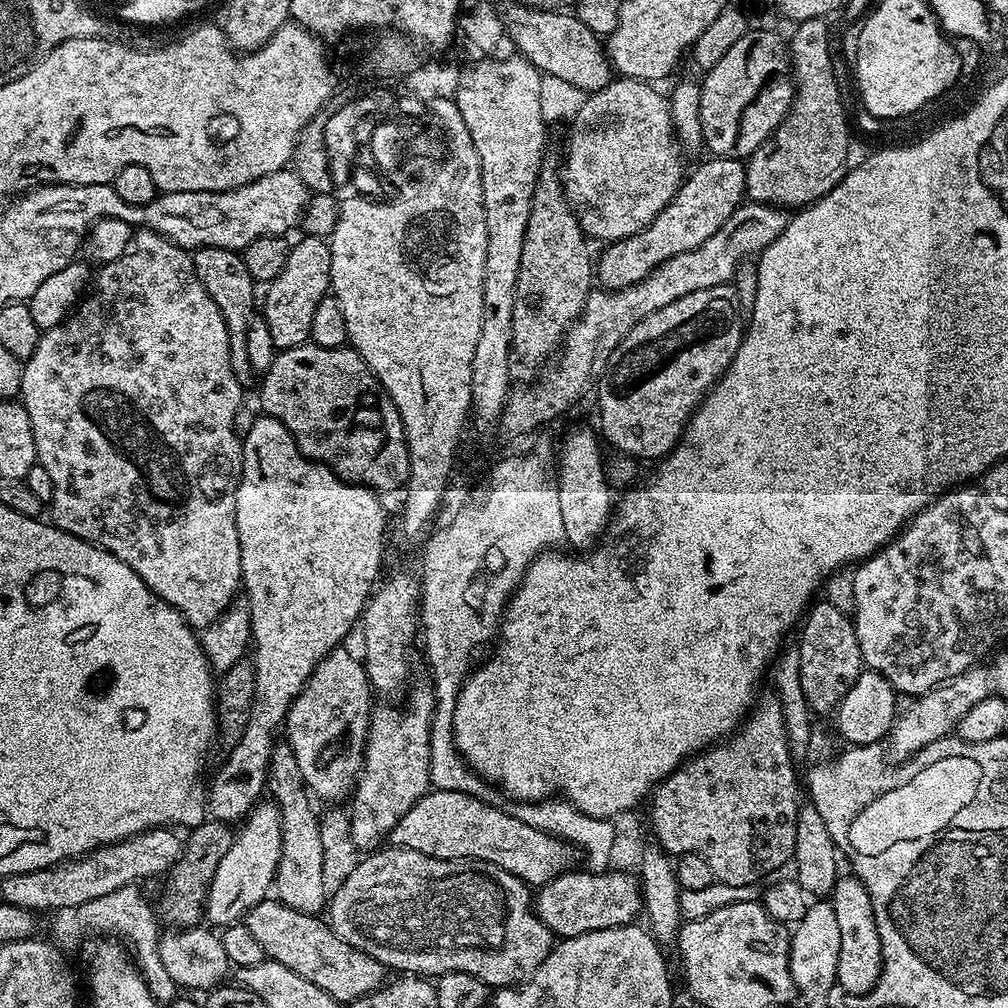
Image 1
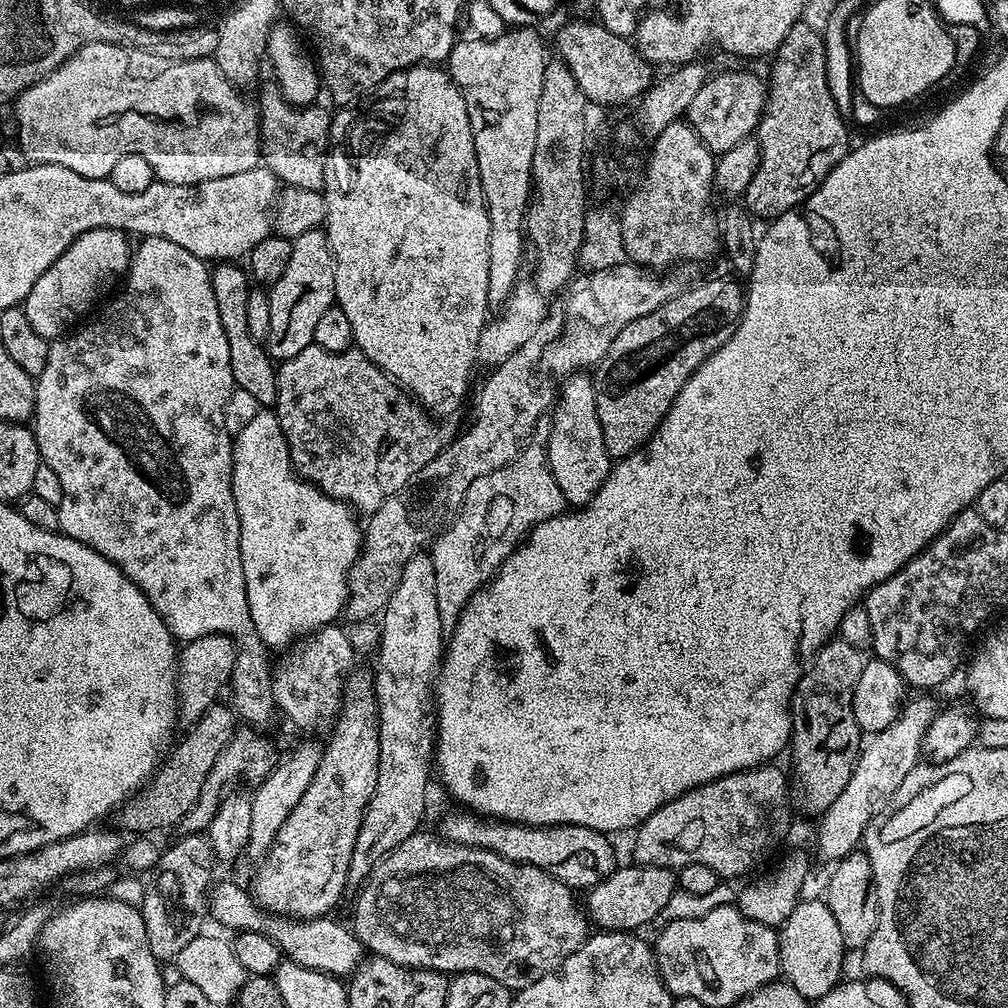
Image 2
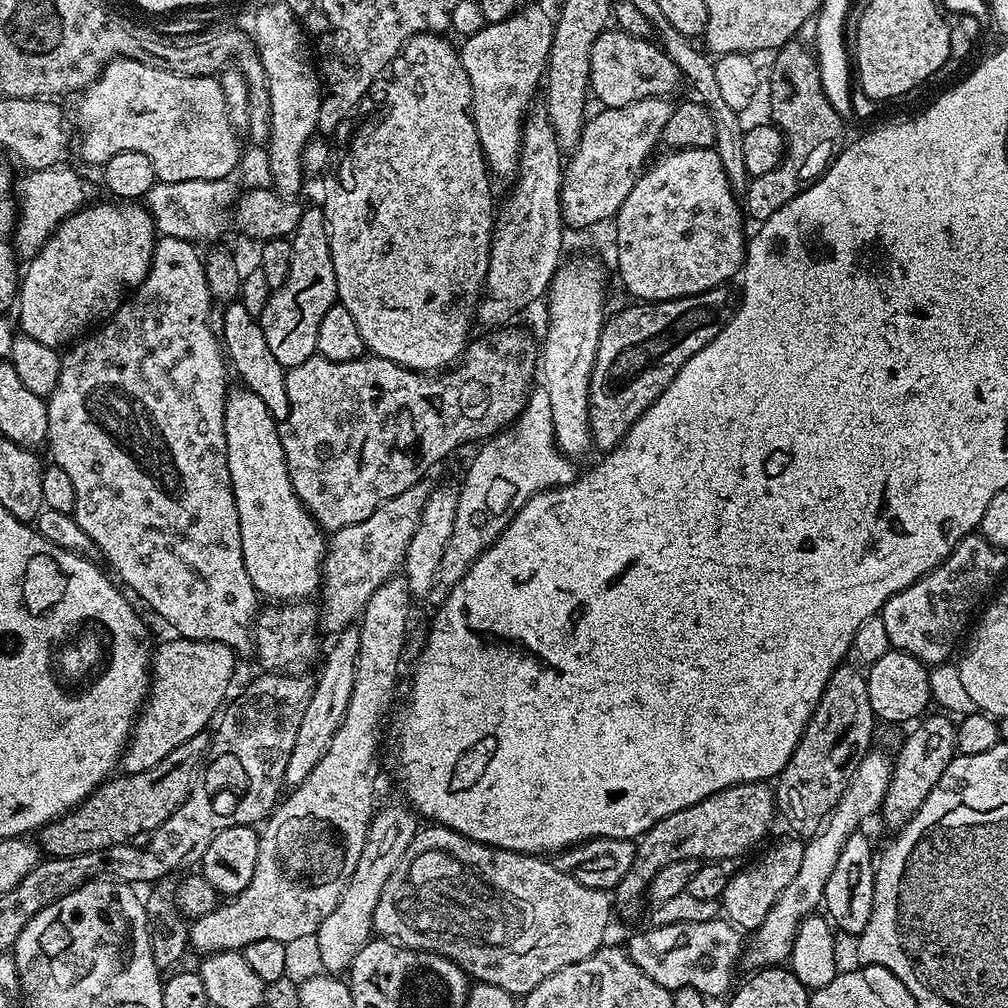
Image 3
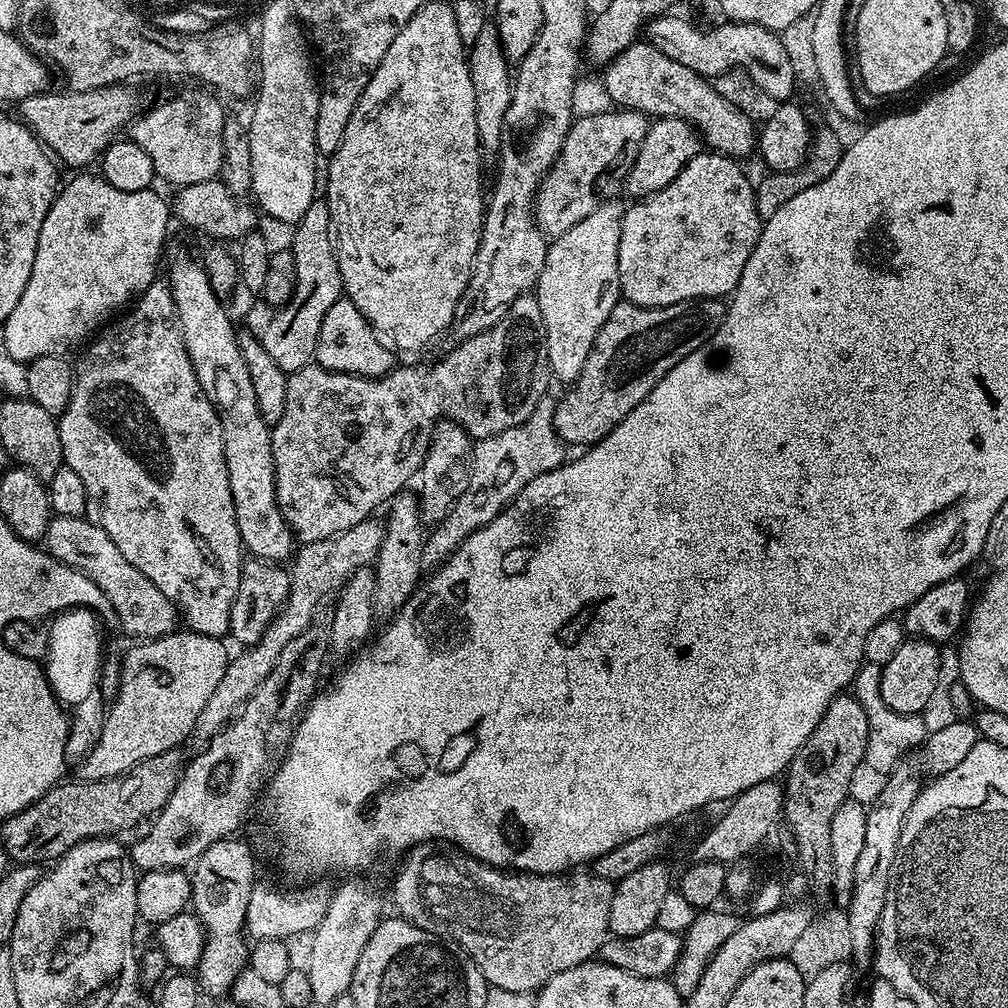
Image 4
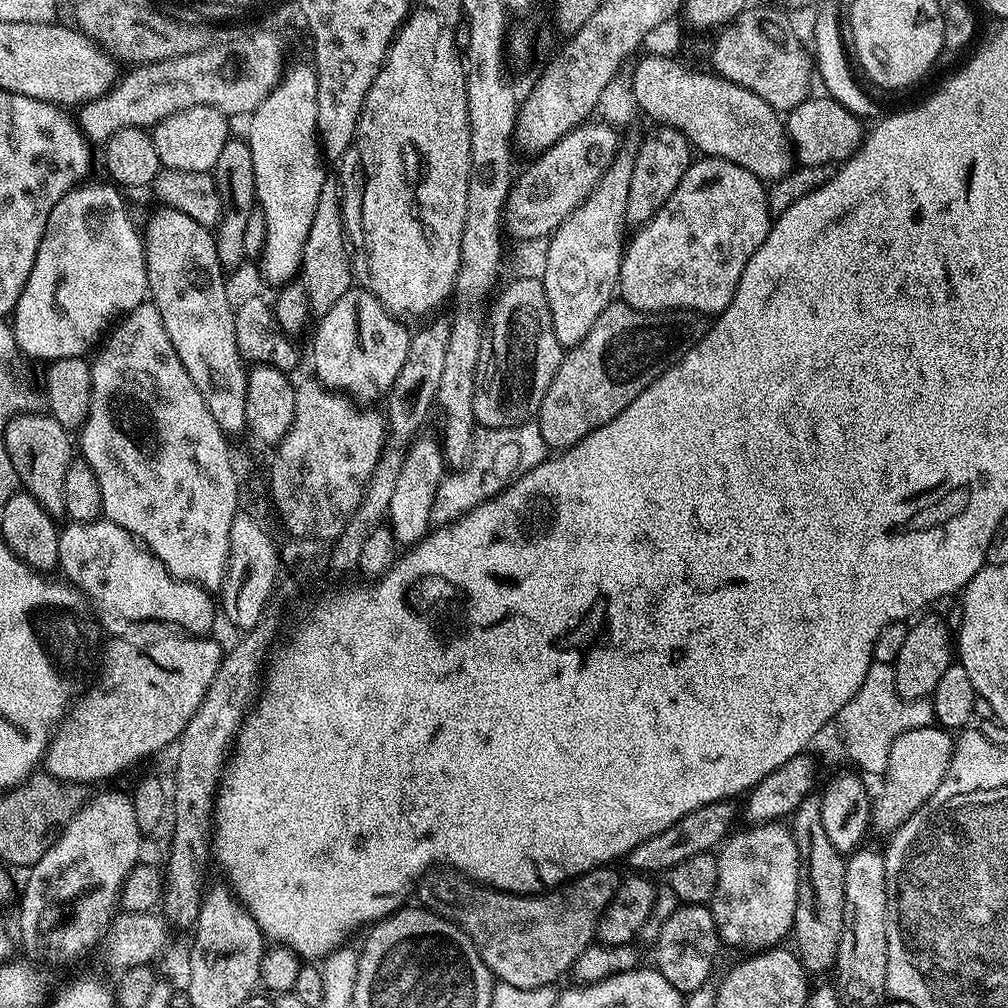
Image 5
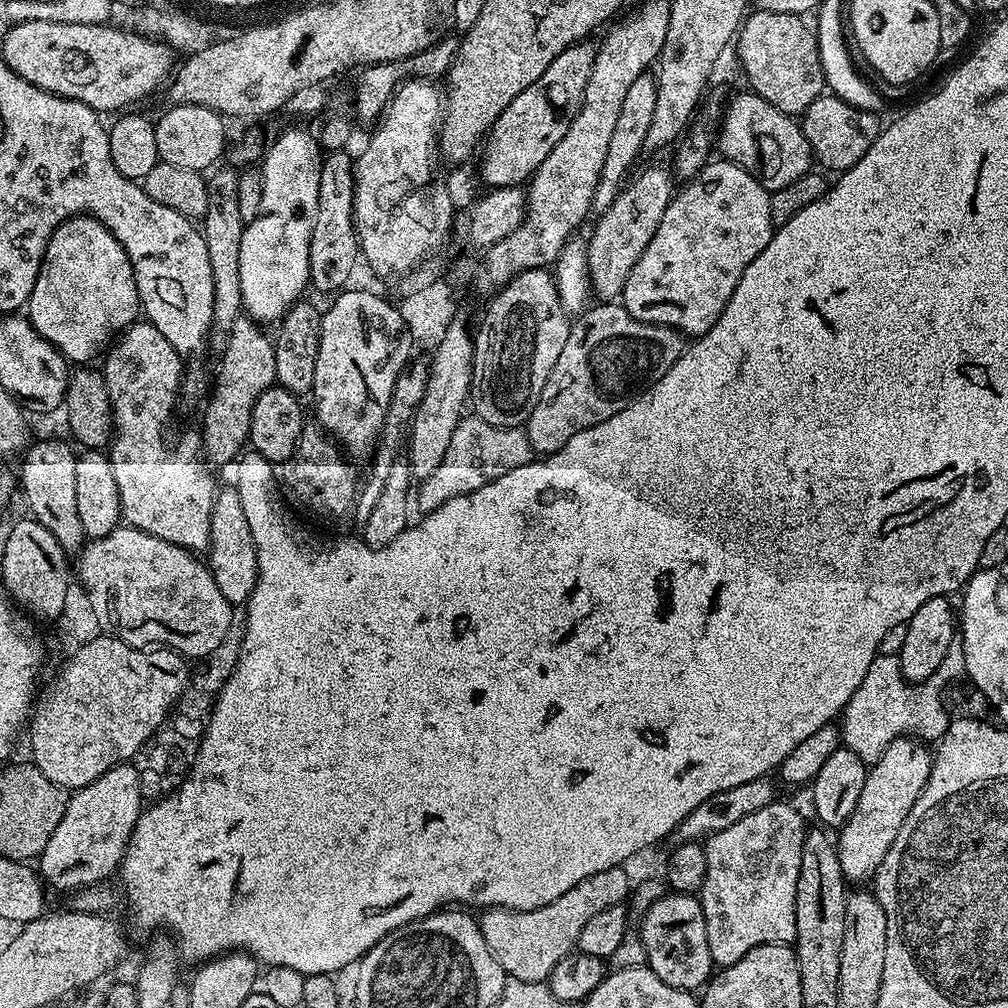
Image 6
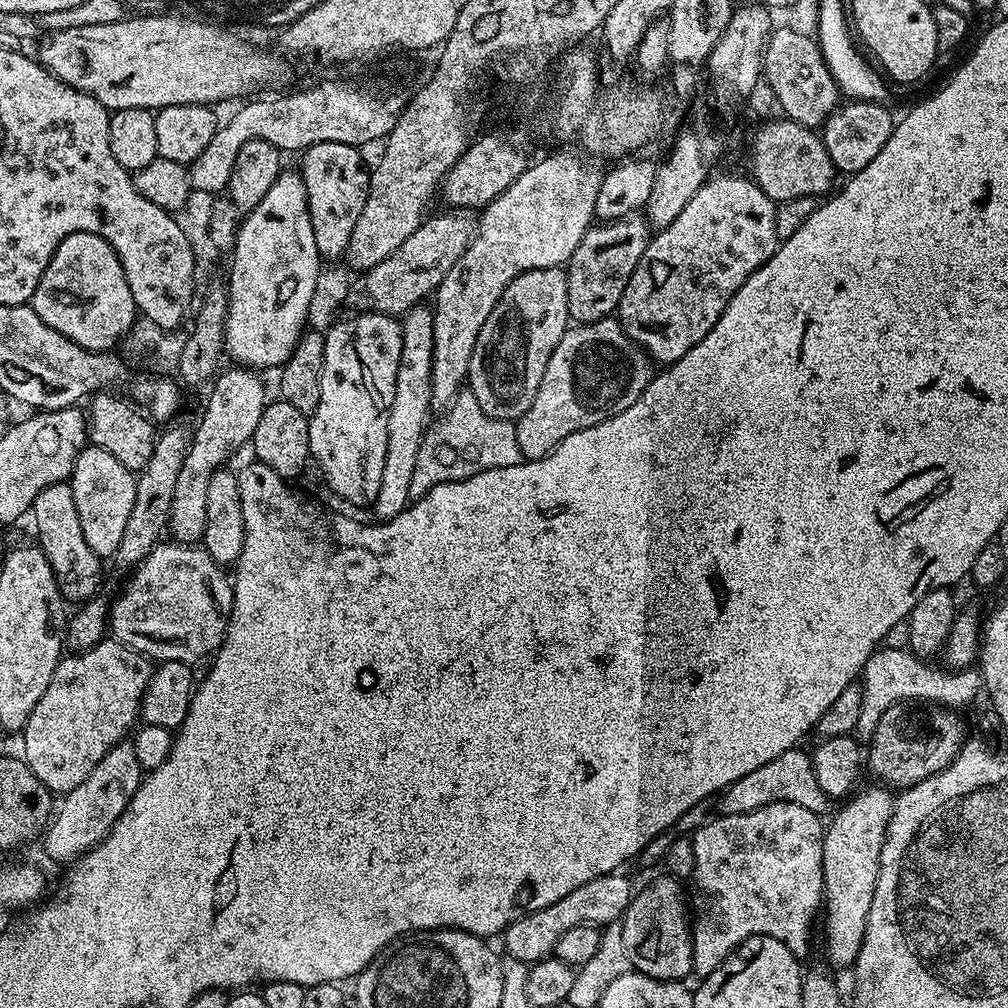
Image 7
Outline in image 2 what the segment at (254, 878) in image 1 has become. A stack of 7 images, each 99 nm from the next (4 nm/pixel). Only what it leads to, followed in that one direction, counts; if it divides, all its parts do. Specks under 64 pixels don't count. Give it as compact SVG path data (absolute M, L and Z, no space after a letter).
M300 744L285 760L283 757L277 763L276 767L272 769L272 775L255 785L253 792L256 793L251 793L250 796L252 809L250 810L250 838L246 849L247 859L259 862L268 855L278 830L282 830L282 824L286 822L286 818L290 818L290 810L294 810L294 806L298 806L298 802L302 802L302 794L306 794L306 790L318 770L321 755L320 744Z

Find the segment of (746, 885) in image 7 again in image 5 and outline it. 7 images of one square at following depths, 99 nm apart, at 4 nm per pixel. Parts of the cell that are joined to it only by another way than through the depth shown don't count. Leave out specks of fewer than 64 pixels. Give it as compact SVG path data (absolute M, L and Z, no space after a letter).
M773 822L758 824L747 829L749 832L733 831L719 849L718 886L710 901L716 932L721 945L732 948L752 948L748 950L767 950L789 939L794 922L796 895L800 885L800 859L798 846L792 837L792 829L787 823Z

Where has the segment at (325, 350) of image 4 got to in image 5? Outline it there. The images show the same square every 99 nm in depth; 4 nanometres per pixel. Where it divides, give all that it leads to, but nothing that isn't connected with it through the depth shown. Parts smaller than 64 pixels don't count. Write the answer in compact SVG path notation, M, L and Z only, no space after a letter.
M353 286L348 289L330 310L319 317L320 325L316 328L316 337L312 340L312 368L315 379L325 388L334 392L343 392L361 405L368 406L372 400L383 401L388 391L394 386L394 378L398 378L398 370L402 370L402 362L406 362L406 350L410 350L412 337L409 329L404 329L399 319L393 316L373 292L365 288Z

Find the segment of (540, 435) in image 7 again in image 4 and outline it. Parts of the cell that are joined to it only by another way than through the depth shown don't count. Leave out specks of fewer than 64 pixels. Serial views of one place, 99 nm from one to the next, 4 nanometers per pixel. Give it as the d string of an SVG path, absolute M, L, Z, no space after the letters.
M720 298L687 300L661 308L643 308L621 299L614 310L610 310L610 318L606 318L602 330L598 330L598 338L594 338L594 346L586 358L586 366L582 366L582 374L578 374L578 378L565 391L569 392L556 401L554 430L558 438L568 446L591 446L606 438L606 434L610 434L610 430L614 430L614 426L618 426L618 422L622 422L622 418L626 418L626 414L630 414L638 402L648 397L650 390L654 390L654 386L666 373L674 370L674 366L678 366L686 354L698 350L698 346L702 346L715 334L718 326L722 326L725 311L725 301Z

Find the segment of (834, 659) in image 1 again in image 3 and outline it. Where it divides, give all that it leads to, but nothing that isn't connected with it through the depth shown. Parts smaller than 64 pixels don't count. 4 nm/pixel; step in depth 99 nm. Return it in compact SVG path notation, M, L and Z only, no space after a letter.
M845 662L830 674L830 682L826 682L826 690L822 690L822 698L804 727L790 762L786 762L774 784L777 809L782 816L784 812L785 822L800 838L811 838L823 828L862 758L873 747L872 735L878 721L870 710L868 678L859 667L850 665Z

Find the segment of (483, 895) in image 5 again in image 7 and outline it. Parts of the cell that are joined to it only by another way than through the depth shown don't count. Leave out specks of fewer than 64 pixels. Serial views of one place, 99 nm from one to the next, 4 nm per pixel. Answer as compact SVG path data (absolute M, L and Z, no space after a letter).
M619 871L607 872L605 876L594 878L590 882L582 882L578 890L570 890L566 898L558 898L558 902L550 902L550 906L542 906L542 910L527 912L522 918L508 925L502 933L503 951L507 955L518 958L529 966L551 957L556 950L556 940L566 934L566 930L574 930L574 926L594 924L605 926L612 921L619 921L627 910L628 903L634 900L634 888Z

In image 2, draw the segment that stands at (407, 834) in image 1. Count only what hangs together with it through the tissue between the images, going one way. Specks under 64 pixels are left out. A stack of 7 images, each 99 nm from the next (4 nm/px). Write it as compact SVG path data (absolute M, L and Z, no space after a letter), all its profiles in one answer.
M456 810L460 812L448 812L438 829L439 835L450 844L461 844L467 848L489 848L494 854L506 858L515 864L529 864L536 866L538 870L549 872L554 878L558 878L564 885L573 890L587 890L593 888L598 882L610 878L610 874L616 871L618 861L616 852L605 833L587 828L586 826L574 826L562 824L555 828L532 828L529 824L510 824L503 820L494 820L477 816L475 812Z

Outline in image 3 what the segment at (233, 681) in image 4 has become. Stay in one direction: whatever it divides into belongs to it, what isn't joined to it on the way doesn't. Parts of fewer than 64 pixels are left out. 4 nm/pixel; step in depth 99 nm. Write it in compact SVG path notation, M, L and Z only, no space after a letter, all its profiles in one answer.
M427 479L418 481L410 486L410 490L402 490L402 494L382 502L382 506L378 506L370 518L362 518L362 522L354 522L354 526L346 526L331 533L326 544L324 562L320 566L318 589L319 599L324 599L322 626L324 622L324 628L329 634L355 625L374 590L378 590L378 586L386 583L403 565L406 546L410 546L414 530L418 530L426 498L433 490L433 485L428 483Z

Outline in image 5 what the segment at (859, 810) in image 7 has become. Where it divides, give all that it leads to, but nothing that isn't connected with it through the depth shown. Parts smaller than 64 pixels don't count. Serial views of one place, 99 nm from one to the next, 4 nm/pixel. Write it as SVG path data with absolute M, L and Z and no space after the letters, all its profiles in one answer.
M941 726L906 730L894 738L890 746L889 764L882 772L884 785L877 796L875 793L870 804L871 827L885 834L901 828L931 798L934 790L938 790L942 778L946 778L946 770L950 770L953 751L953 733Z

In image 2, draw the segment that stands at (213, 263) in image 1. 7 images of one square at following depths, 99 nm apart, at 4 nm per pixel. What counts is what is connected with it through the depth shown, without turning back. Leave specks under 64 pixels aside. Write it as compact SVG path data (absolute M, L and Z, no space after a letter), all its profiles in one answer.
M220 262L211 269L212 285L214 286L214 302L218 302L218 318L222 318L222 330L226 330L226 342L230 345L230 370L232 382L237 389L240 388L252 400L257 400L257 405L272 406L276 402L276 369L271 356L268 355L265 345L250 336L249 327L246 326L246 300L250 291L250 276L239 263Z

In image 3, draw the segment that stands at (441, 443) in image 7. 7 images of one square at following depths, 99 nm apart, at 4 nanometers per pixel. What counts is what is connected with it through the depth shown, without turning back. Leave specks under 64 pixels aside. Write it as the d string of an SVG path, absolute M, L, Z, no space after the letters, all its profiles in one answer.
M542 386L533 387L528 394L528 401L515 424L507 430L483 441L479 445L480 453L472 460L468 473L464 476L464 488L459 489L460 501L454 518L454 534L450 534L450 542L446 542L442 554L439 583L445 589L453 588L464 577L468 567L480 557L506 530L506 526L522 510L522 506L534 494L544 492L562 484L575 480L578 472L573 461L561 452L554 438L554 417L550 411L550 394Z

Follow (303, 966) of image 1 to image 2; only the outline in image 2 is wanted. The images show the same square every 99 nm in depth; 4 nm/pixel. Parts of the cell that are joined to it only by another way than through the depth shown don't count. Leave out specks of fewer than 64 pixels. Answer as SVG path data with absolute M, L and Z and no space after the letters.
M232 880L213 883L208 894L208 914L224 928L236 932L257 932L266 934L279 946L281 953L298 966L329 973L337 978L348 978L362 963L362 945L347 923L339 924L333 918L319 920L289 920L265 912L247 887L239 888Z

